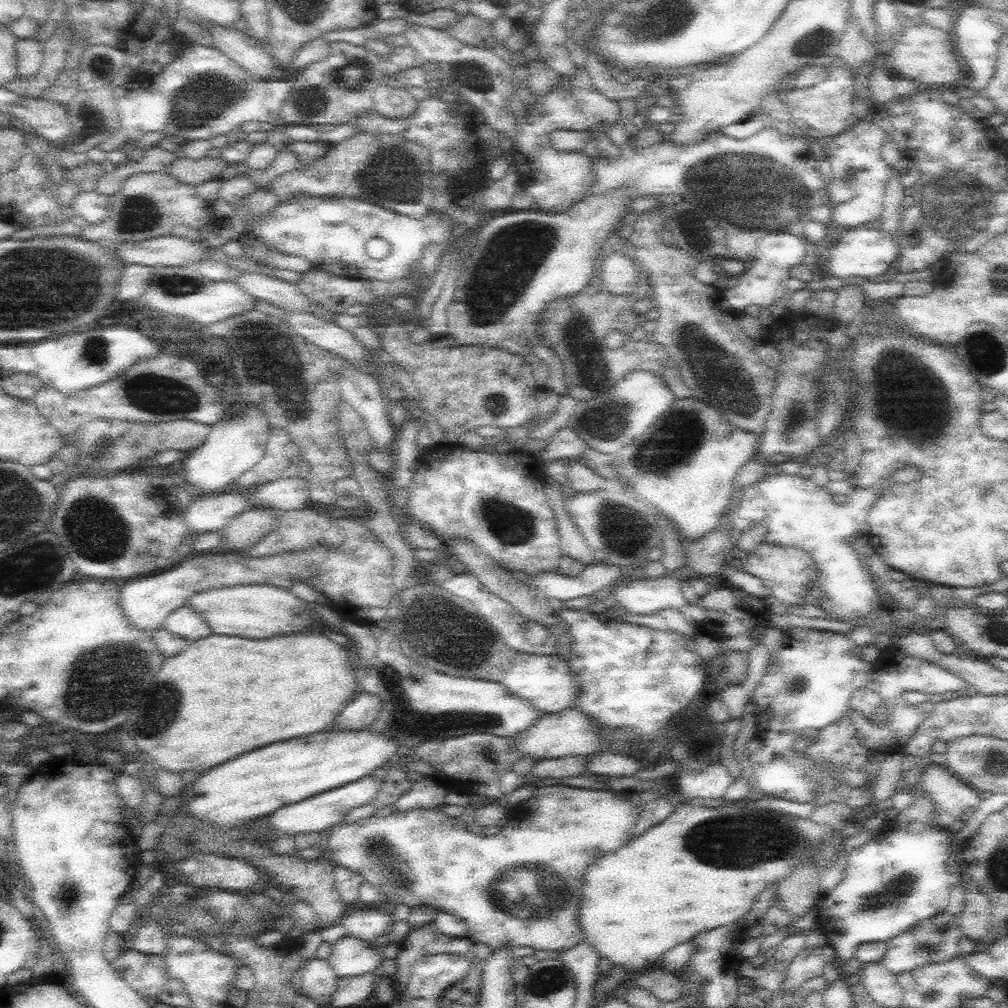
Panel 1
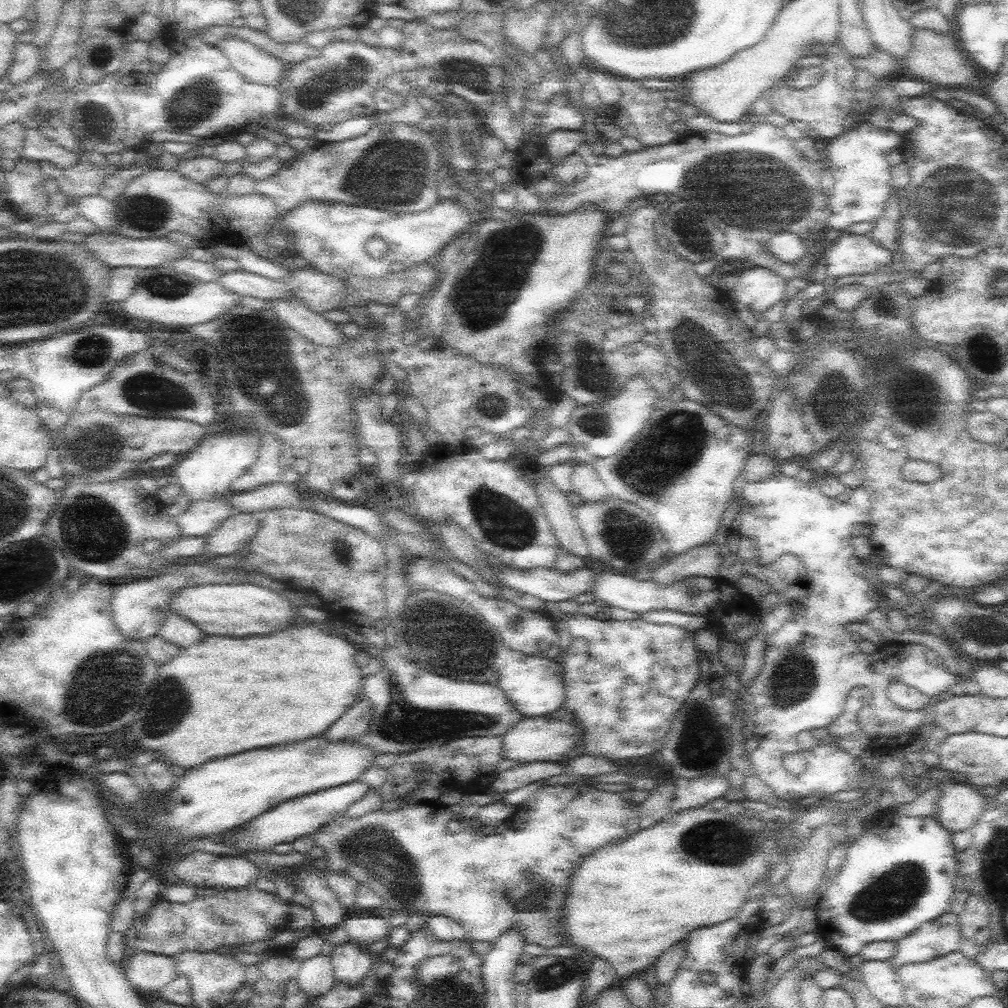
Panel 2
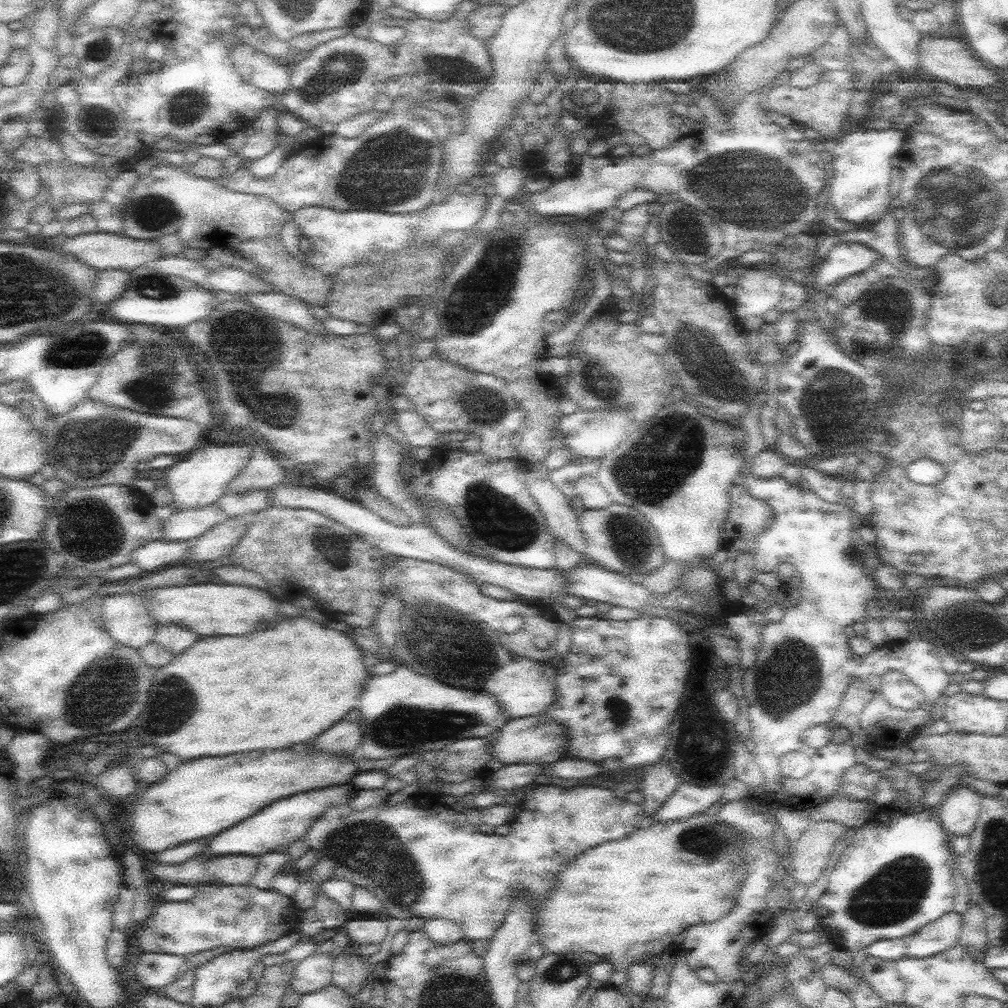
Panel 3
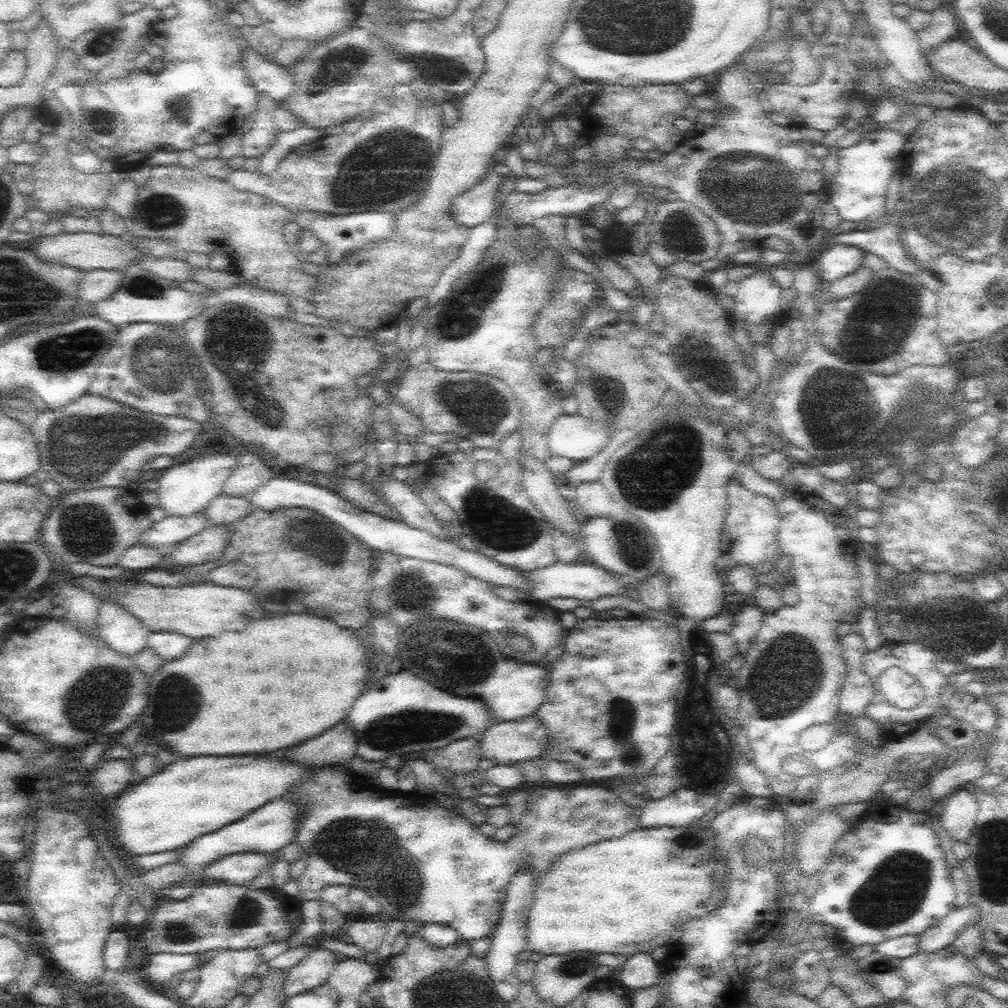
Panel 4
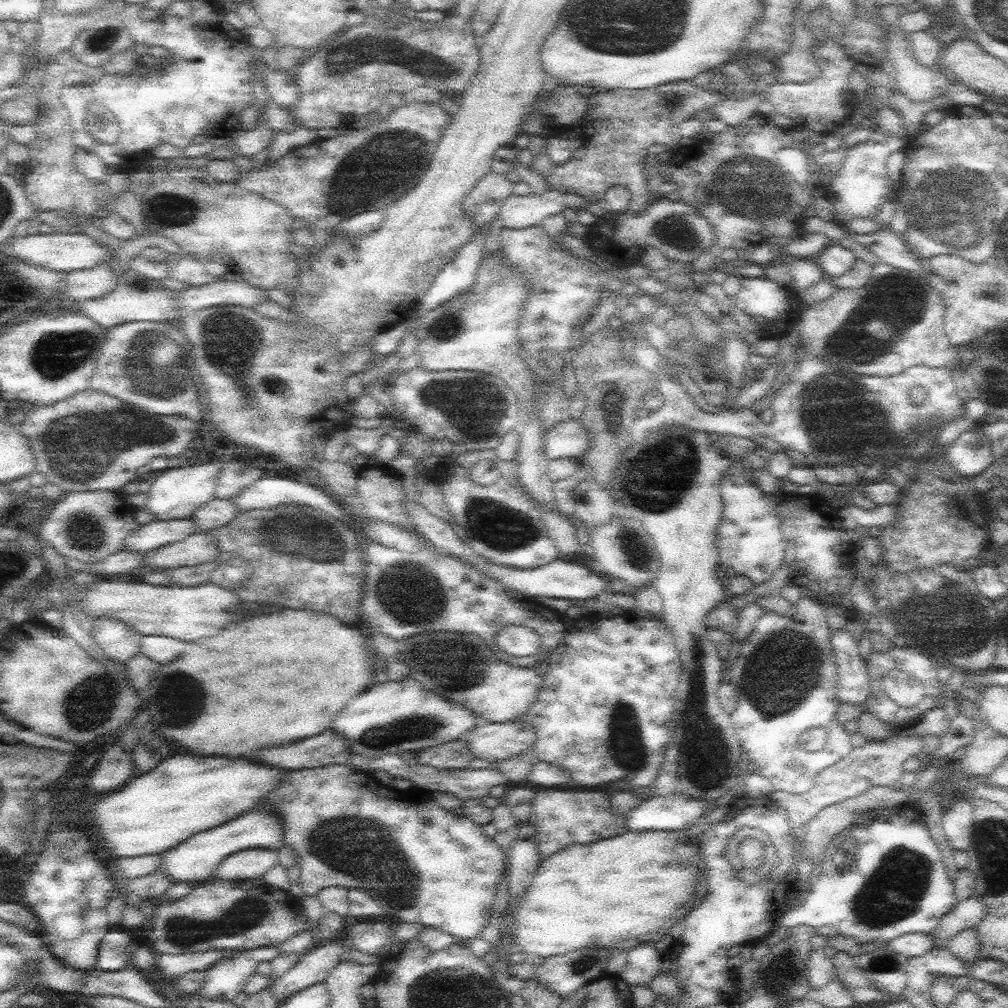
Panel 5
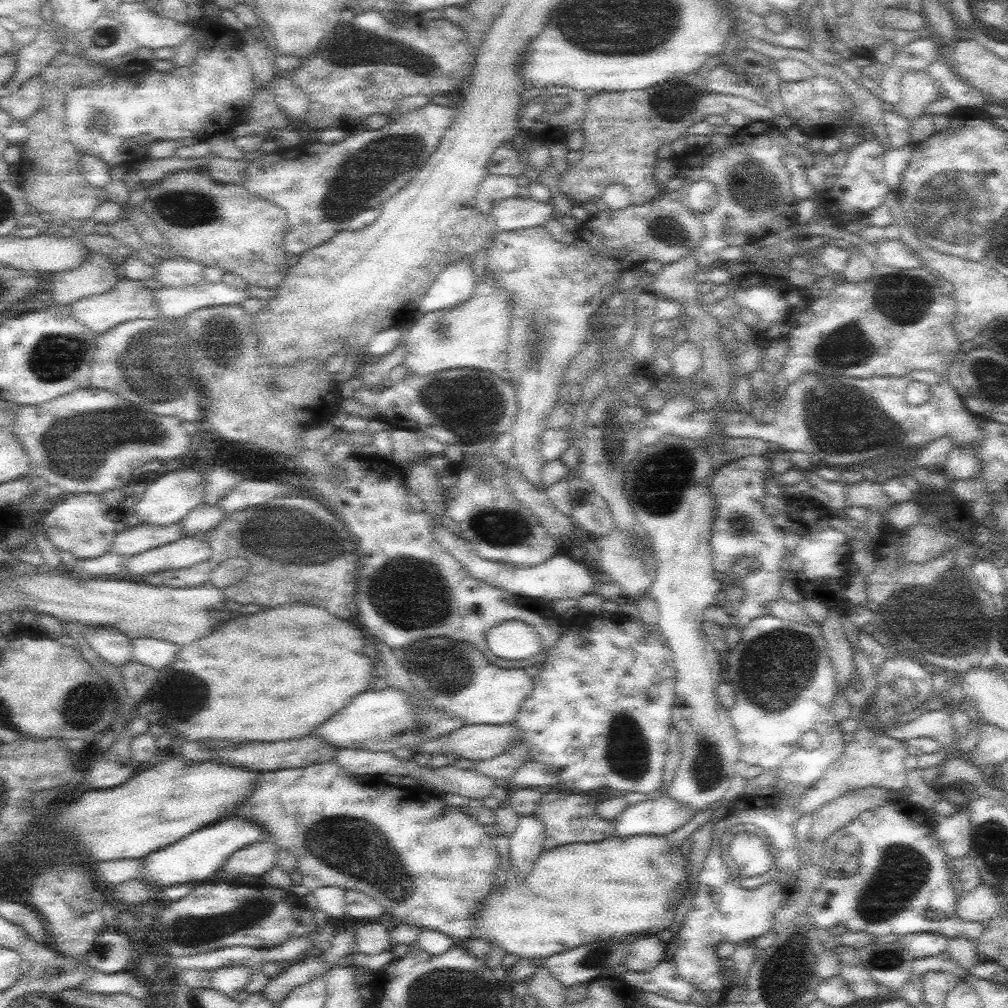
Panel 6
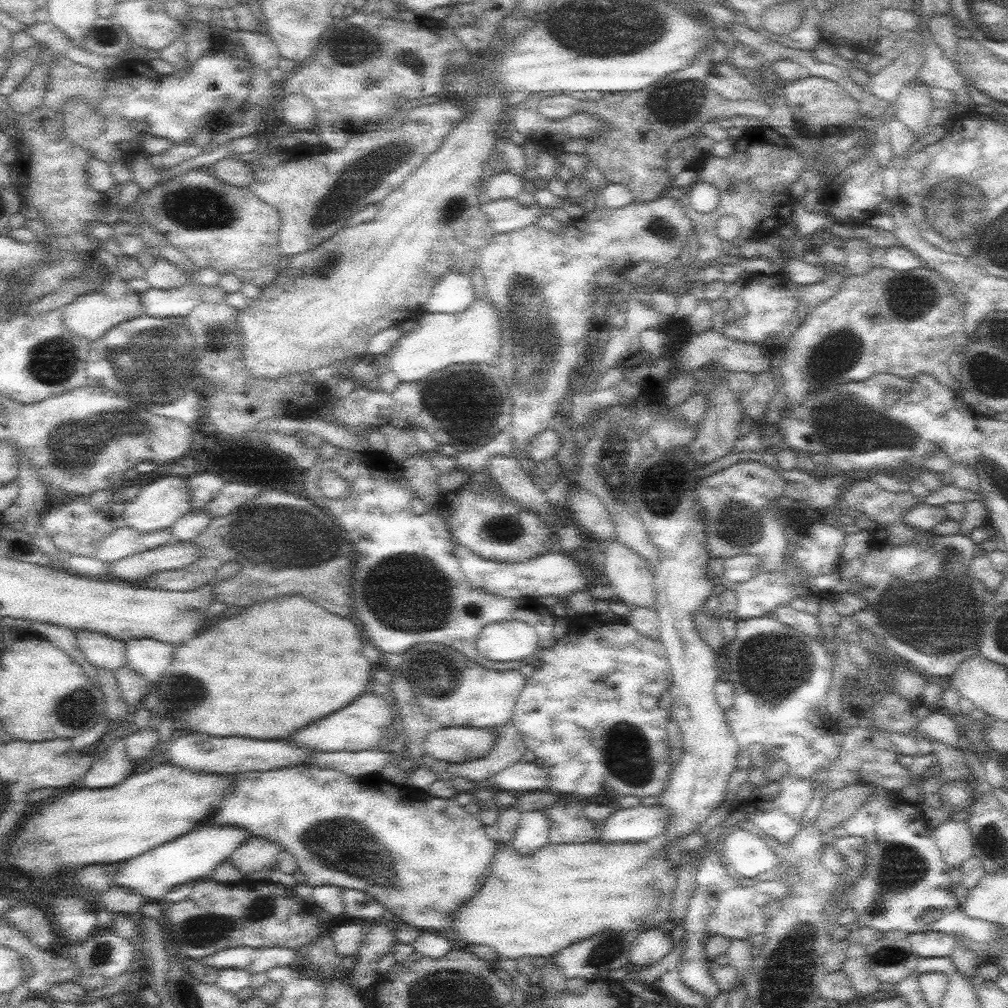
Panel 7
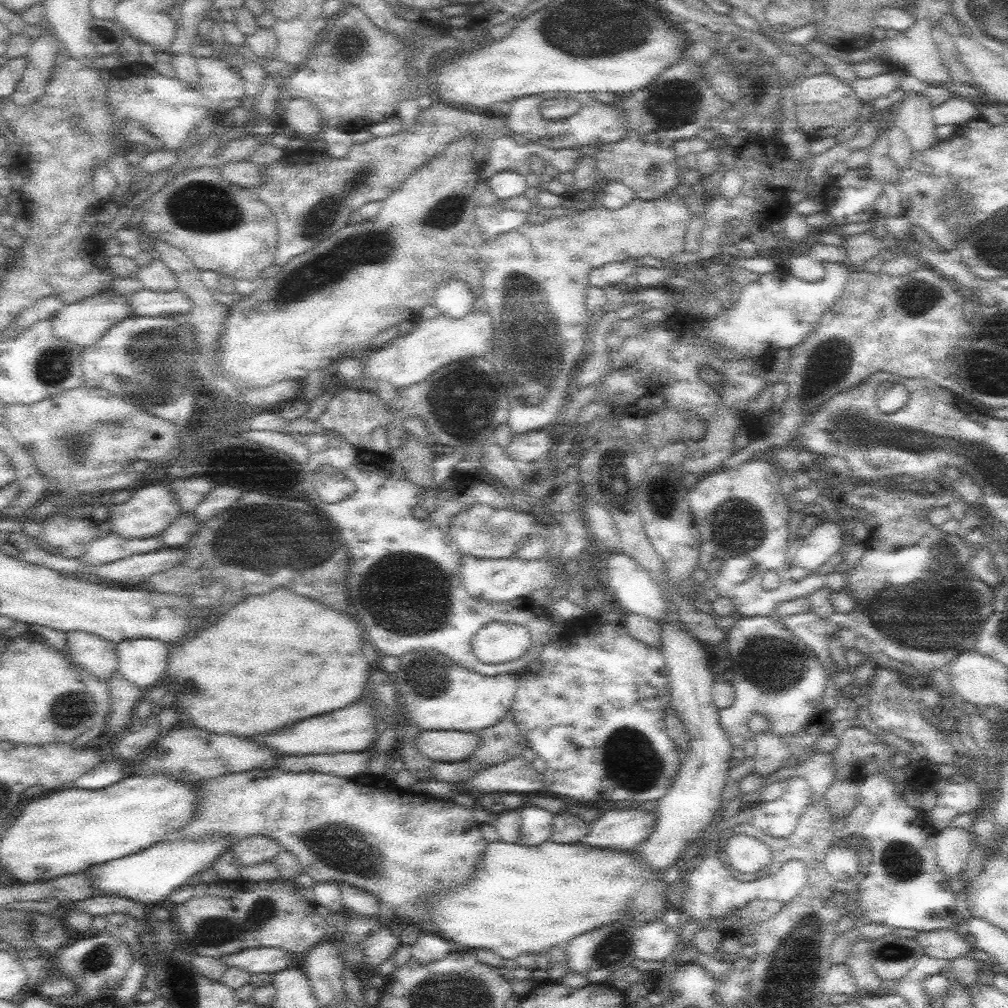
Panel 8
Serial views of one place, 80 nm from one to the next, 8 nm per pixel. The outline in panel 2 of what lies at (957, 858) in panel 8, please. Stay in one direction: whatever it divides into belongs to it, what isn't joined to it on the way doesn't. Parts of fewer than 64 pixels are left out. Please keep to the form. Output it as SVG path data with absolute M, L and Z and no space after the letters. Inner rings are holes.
M957 780L935 783L941 788L937 819L952 833L972 830L987 804L982 790Z

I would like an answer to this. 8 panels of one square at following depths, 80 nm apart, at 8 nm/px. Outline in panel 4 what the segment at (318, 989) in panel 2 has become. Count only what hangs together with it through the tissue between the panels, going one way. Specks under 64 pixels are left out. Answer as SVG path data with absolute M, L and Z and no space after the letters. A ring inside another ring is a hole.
M321 946L313 947L300 964L287 972L286 981L282 985L285 997L289 999L327 984L339 960L337 952Z

